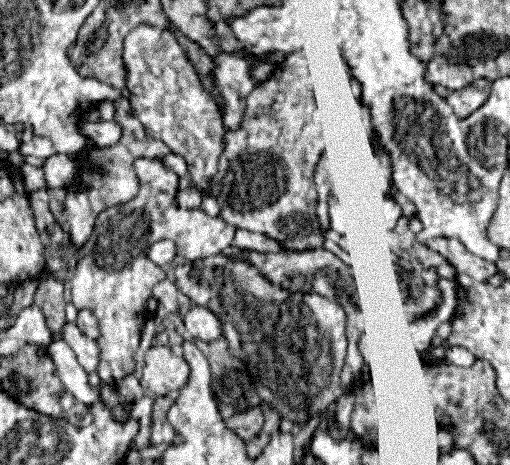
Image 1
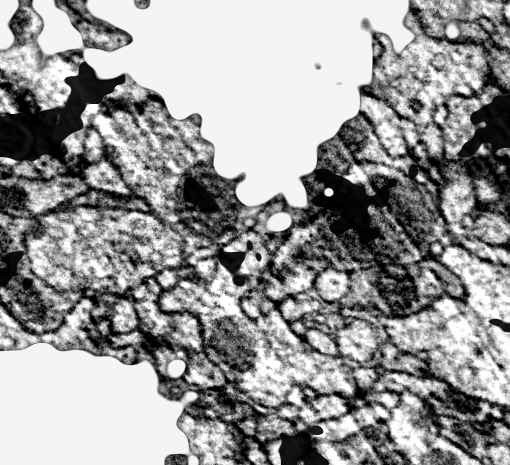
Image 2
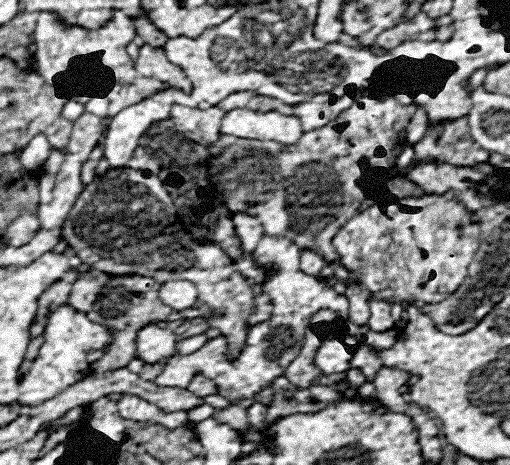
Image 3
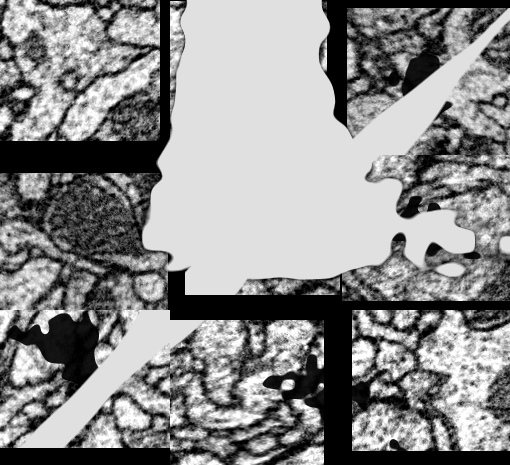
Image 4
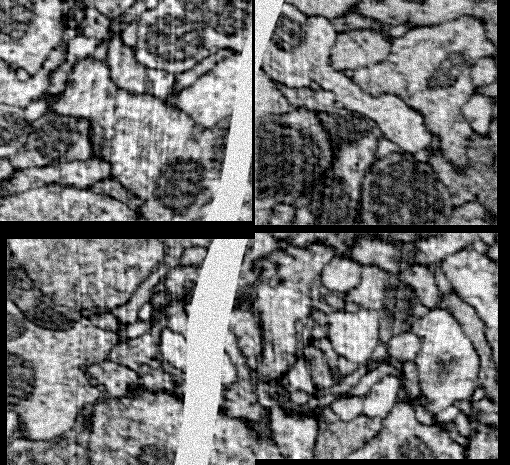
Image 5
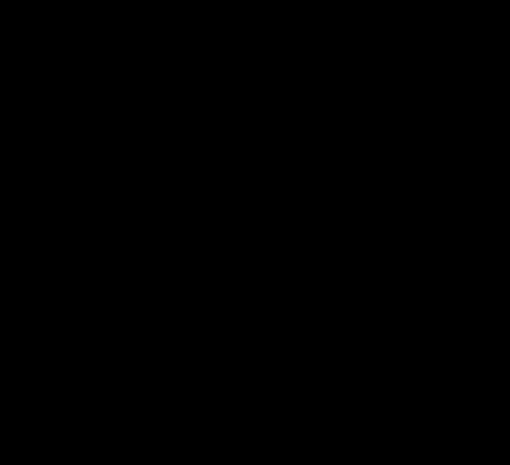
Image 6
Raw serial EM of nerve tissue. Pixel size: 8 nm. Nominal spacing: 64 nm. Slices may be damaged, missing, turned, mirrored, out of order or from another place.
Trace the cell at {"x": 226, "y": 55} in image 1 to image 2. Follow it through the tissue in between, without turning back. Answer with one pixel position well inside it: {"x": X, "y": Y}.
{"x": 103, "y": 175}

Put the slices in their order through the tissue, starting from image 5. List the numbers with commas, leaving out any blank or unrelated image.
5, 4, 3, 2, 1

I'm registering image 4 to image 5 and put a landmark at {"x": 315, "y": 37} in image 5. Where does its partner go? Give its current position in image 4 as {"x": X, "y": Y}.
{"x": 174, "y": 26}

